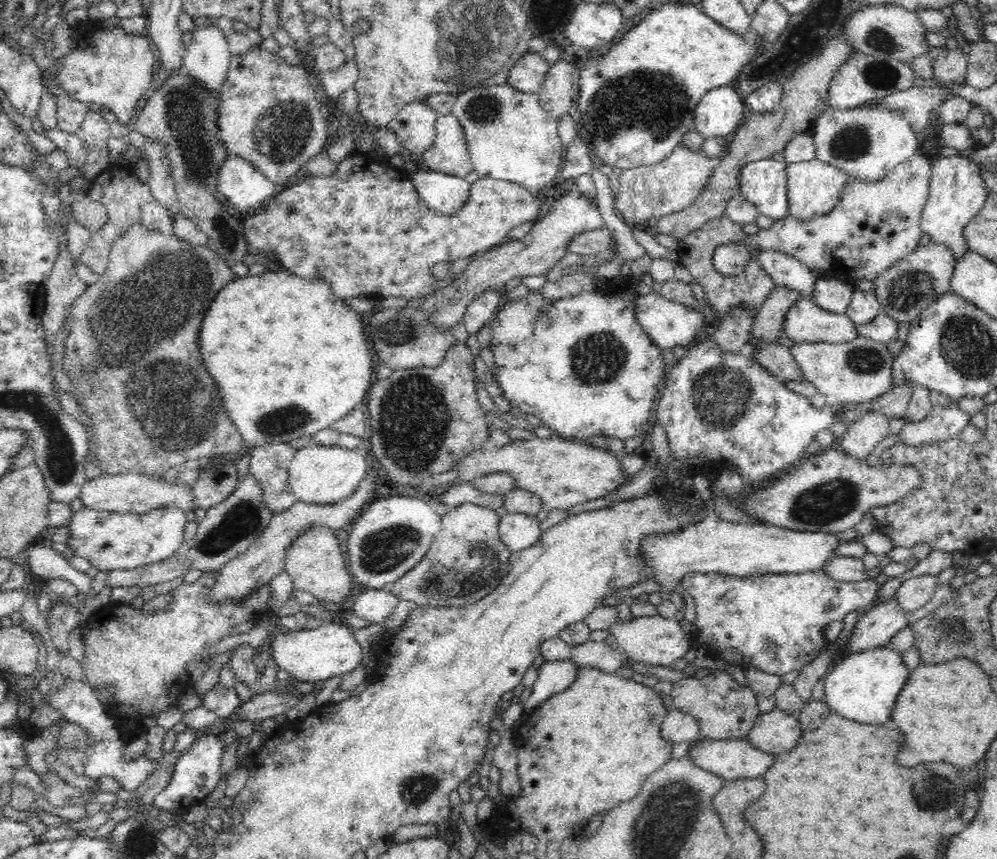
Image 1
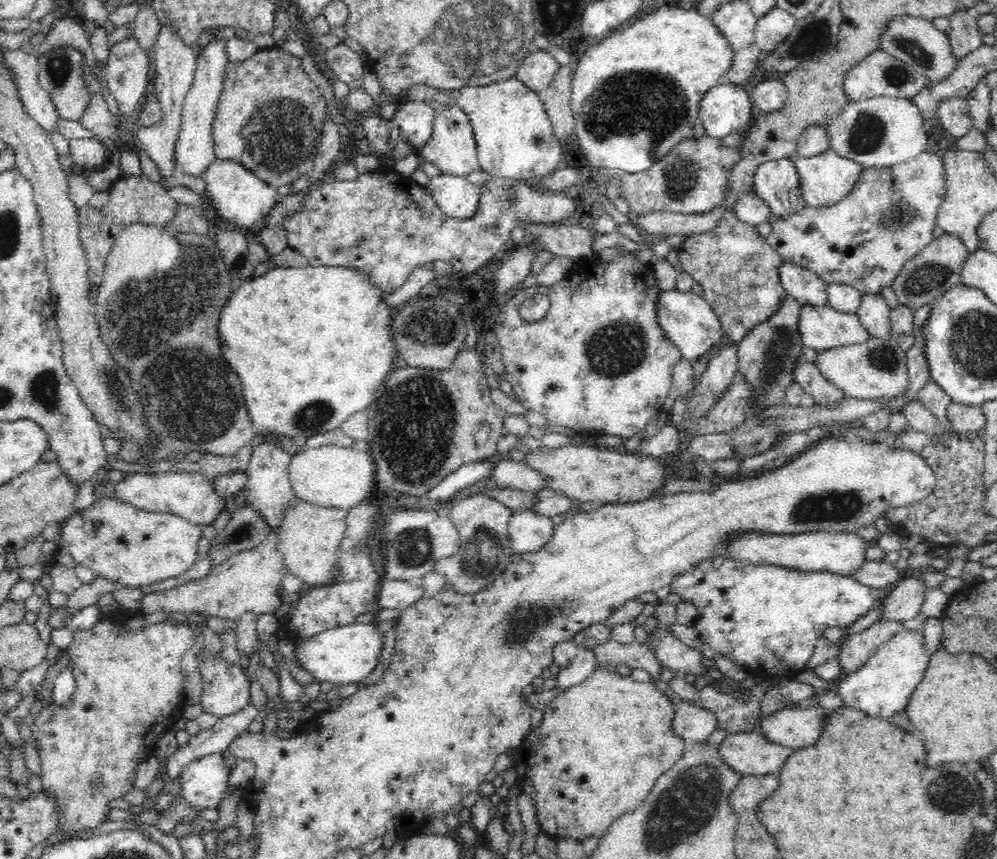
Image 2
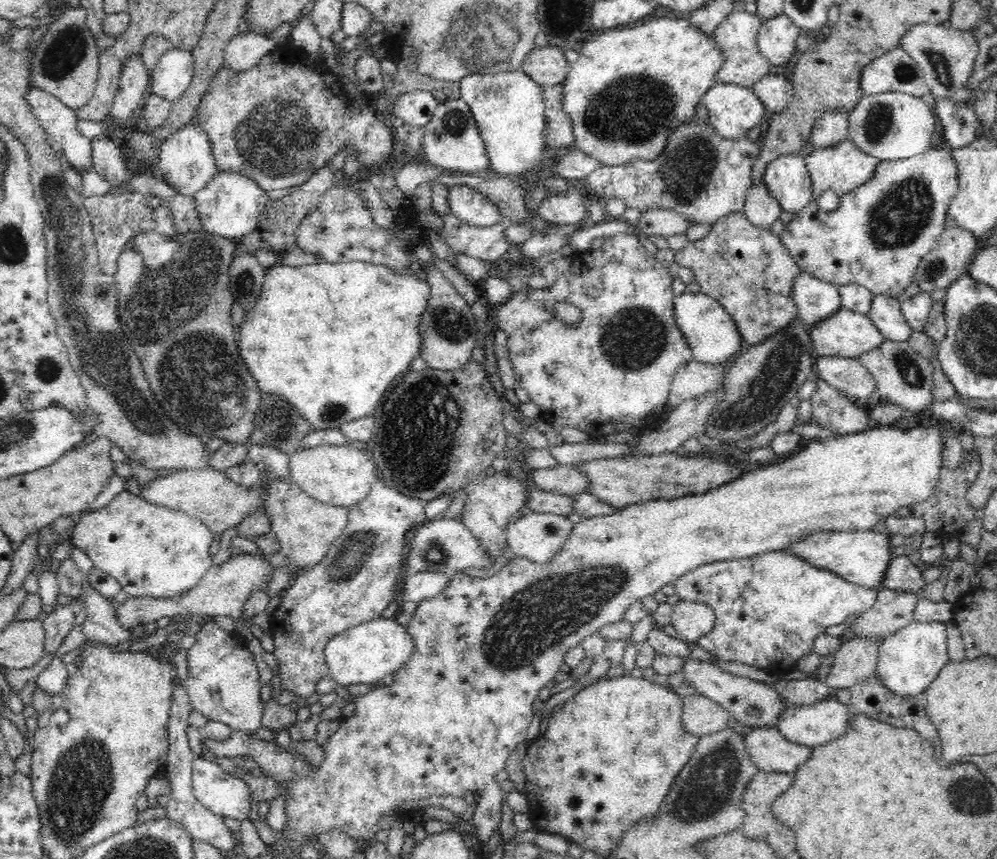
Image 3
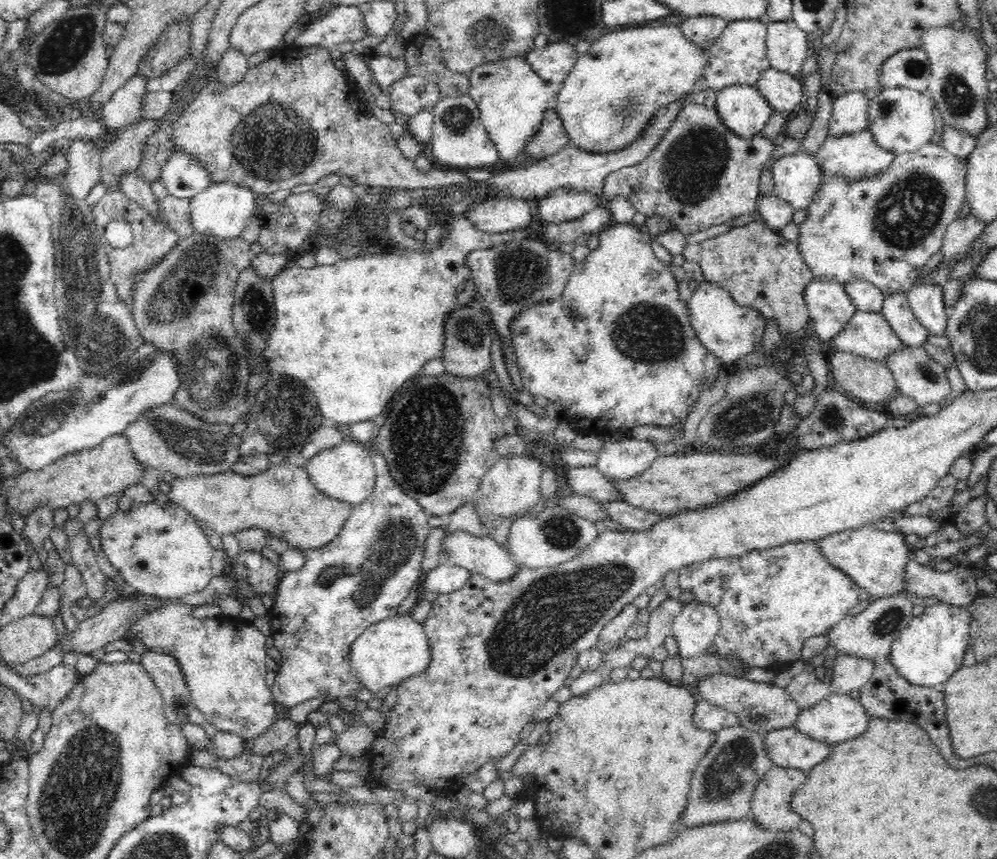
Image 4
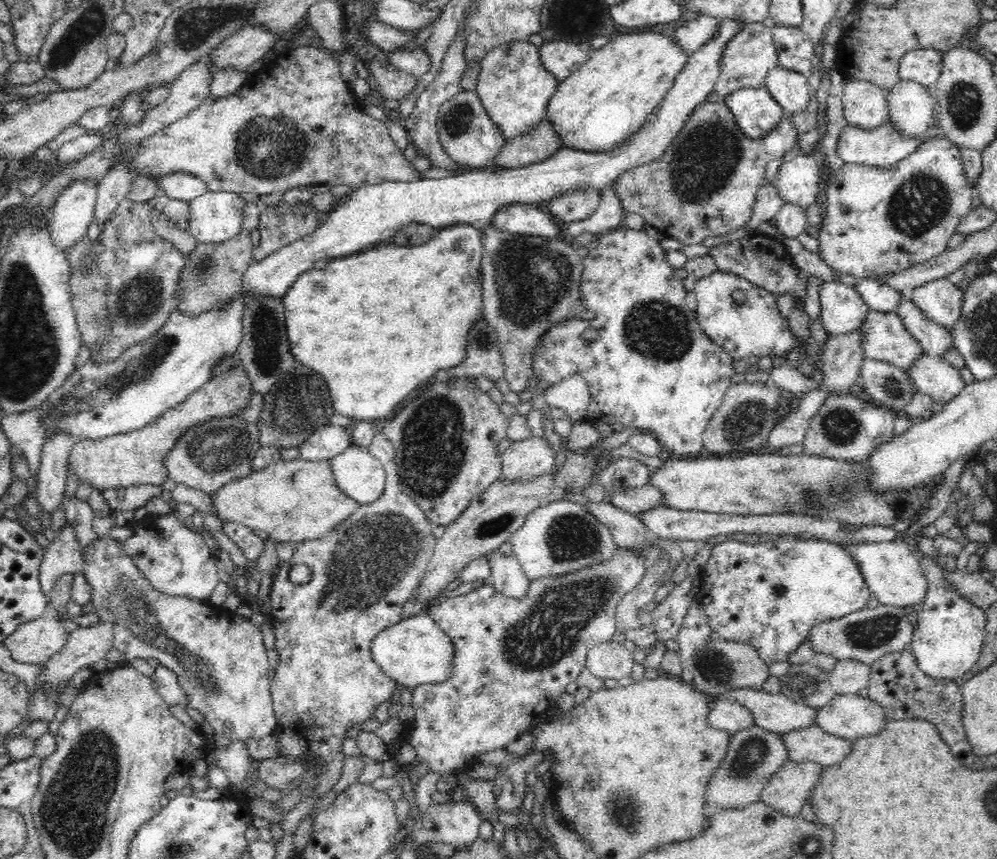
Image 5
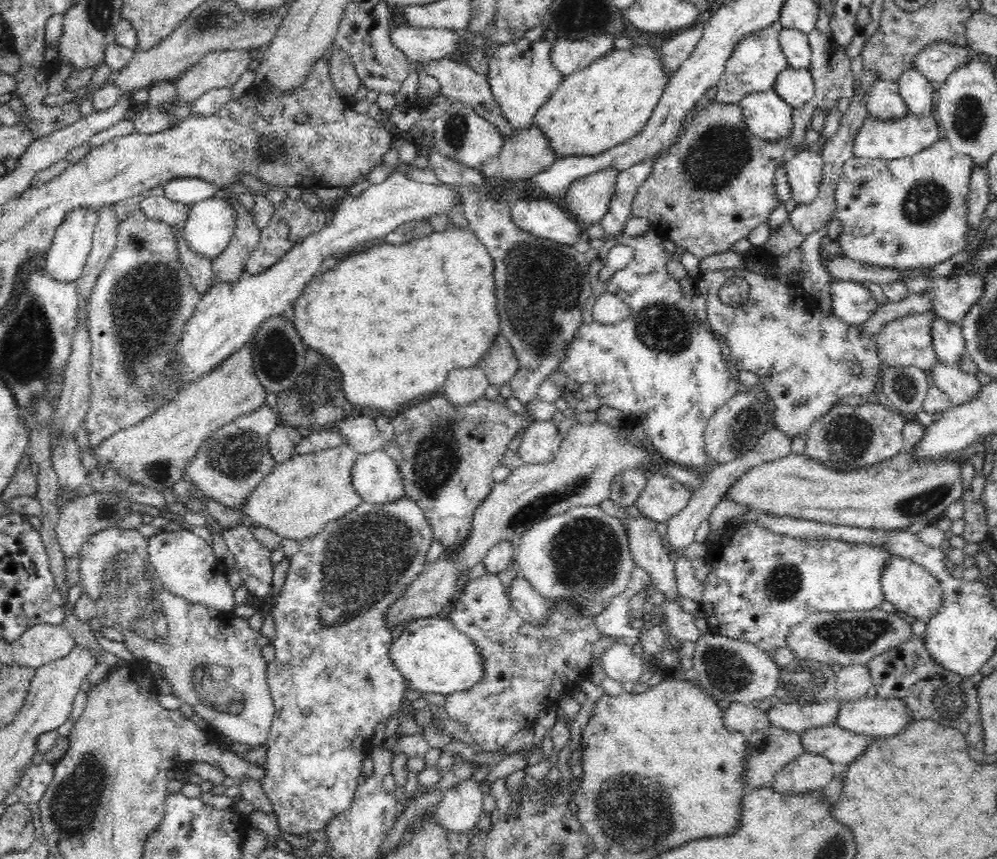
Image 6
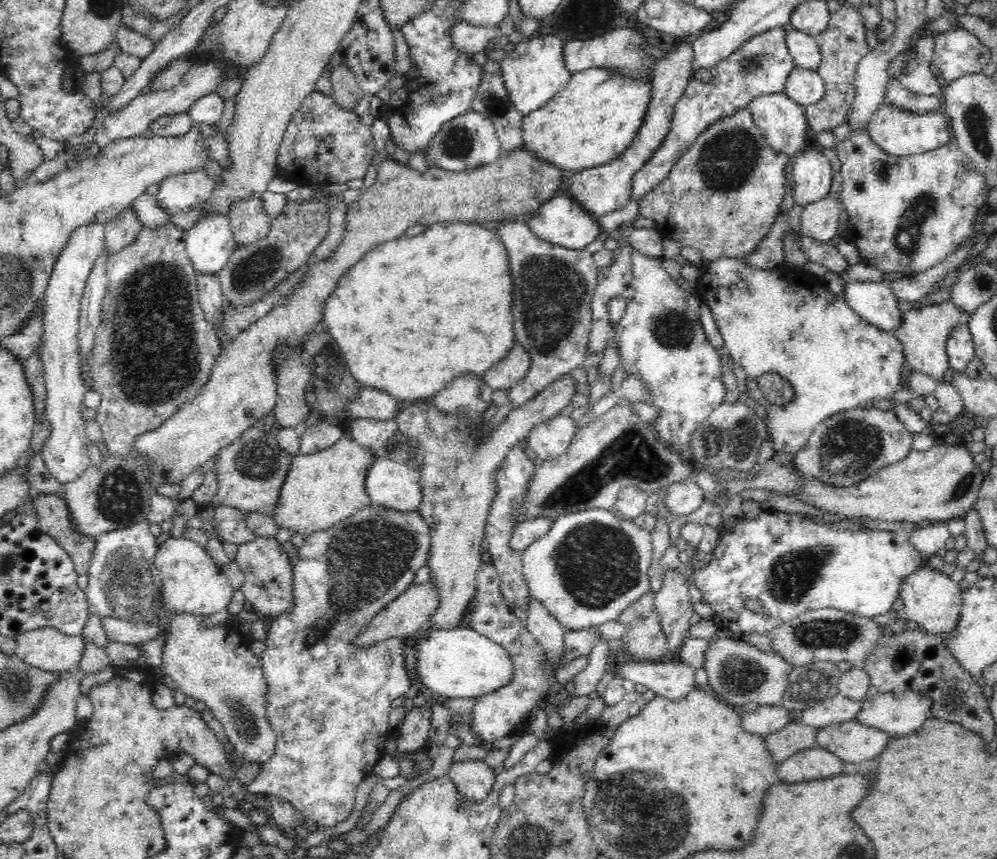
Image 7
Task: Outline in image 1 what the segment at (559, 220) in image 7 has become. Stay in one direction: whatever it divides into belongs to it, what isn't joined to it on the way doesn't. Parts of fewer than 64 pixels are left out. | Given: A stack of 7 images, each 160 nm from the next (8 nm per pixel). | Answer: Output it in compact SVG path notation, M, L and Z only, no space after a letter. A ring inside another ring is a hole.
M414 171L409 173L416 192L436 213L452 215L468 200L471 183L454 174L442 171Z

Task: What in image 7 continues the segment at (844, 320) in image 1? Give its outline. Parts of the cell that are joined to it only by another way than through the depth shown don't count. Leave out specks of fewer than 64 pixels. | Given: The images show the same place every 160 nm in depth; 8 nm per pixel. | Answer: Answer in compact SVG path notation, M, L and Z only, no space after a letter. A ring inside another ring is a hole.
M950 300L904 311L902 324L893 334L904 346L907 368L926 374L938 382L945 381L948 374L952 372L950 359L946 355L946 341L956 326L968 326L968 320L970 320L970 315L958 309Z

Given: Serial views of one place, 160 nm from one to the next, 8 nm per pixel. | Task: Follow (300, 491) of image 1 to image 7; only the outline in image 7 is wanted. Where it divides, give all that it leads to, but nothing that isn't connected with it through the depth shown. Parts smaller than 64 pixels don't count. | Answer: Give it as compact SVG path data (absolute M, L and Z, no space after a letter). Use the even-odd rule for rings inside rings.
M388 451L380 452L370 463L365 487L372 503L402 512L418 511L422 500L420 473L413 465L404 466L394 462Z

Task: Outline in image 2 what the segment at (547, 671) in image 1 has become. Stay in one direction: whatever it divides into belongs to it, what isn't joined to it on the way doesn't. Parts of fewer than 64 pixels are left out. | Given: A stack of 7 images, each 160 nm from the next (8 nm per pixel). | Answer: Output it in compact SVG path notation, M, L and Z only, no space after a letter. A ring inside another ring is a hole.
M579 646L577 655L569 665L560 667L556 676L556 686L560 689L567 689L575 684L584 682L598 667L595 654L592 648Z

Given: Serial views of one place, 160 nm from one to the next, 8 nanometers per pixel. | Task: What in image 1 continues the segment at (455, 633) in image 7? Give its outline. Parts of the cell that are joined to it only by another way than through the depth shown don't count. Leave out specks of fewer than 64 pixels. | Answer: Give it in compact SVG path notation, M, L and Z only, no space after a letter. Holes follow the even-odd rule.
M343 621L321 625L316 629L289 630L276 635L271 641L271 658L279 668L302 682L326 681L333 676L352 672L362 662L362 648L353 637L353 628Z

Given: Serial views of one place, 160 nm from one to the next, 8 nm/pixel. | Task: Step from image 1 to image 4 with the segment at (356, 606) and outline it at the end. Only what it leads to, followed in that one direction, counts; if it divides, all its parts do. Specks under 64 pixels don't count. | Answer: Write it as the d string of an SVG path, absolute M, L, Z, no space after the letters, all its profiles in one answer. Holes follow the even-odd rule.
M441 562L434 570L430 570L426 576L422 576L420 592L451 593L462 588L472 575L464 568Z

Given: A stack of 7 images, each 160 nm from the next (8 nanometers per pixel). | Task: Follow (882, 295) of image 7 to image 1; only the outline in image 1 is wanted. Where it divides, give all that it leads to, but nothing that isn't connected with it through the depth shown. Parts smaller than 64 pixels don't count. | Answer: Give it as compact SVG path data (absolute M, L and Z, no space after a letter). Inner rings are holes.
M760 249L751 256L757 258L759 265L774 279L777 286L801 292L804 299L812 301L812 291L819 277L796 257L766 249Z

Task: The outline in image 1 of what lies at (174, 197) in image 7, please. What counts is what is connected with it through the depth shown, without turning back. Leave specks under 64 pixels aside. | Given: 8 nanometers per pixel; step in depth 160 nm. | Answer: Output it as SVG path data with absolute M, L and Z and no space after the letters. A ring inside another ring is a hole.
M216 23L205 24L193 32L184 53L183 68L194 81L219 94L232 55L227 37Z

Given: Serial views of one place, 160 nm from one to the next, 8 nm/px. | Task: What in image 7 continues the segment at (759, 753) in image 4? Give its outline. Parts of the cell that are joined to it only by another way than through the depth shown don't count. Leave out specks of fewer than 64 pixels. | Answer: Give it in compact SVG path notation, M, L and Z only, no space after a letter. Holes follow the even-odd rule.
M790 723L779 731L763 736L776 765L780 765L792 754L816 747L819 729L807 724Z

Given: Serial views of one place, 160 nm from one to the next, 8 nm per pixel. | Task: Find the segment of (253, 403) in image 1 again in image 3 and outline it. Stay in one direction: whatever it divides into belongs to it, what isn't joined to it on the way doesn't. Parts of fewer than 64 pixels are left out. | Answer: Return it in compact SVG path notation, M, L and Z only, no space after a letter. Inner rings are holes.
M360 261L270 267L260 302L246 312L237 332L240 357L254 376L261 396L274 396L287 402L291 410L306 418L314 431L339 428L380 408L378 402L382 402L394 378L412 368L412 360L420 355L420 320L431 292L424 273L416 267L404 274Z

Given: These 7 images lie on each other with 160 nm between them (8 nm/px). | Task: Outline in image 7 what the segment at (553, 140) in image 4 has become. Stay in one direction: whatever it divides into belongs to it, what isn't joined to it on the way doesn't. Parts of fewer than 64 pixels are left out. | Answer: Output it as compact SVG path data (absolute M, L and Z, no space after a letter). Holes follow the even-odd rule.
M522 146L508 154L502 154L494 162L462 172L452 172L431 166L426 172L418 172L407 165L400 164L390 158L385 158L377 167L376 182L366 188L365 193L356 201L349 204L346 213L346 234L340 246L332 253L326 262L311 263L302 280L298 291L275 308L272 308L263 318L254 322L247 330L226 344L216 358L208 382L200 392L168 418L160 428L140 434L133 442L133 454L149 456L154 461L149 482L157 489L162 484L179 484L190 476L194 470L212 456L216 456L220 449L232 444L236 438L242 436L252 424L271 415L277 403L276 367L272 365L272 356L276 345L284 341L284 345L302 345L314 333L322 330L322 318L328 298L334 294L339 278L354 266L368 251L383 242L400 238L414 224L432 225L436 222L482 222L496 220L499 222L516 219L524 221L533 215L539 206L549 198L561 194L558 188L562 186L563 170L542 160L530 150Z

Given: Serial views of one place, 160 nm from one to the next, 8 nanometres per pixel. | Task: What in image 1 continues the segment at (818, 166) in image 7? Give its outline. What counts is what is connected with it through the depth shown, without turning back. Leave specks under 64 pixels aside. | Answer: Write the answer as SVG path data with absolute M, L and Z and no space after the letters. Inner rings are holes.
M757 160L743 166L738 196L751 202L760 214L776 221L789 214L787 186L787 164L784 161Z

